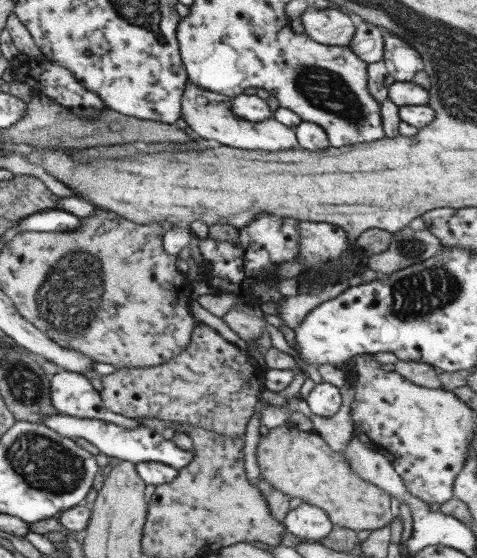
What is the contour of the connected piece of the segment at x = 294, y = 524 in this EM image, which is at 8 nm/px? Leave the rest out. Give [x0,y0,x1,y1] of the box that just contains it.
[284,503,333,541]

